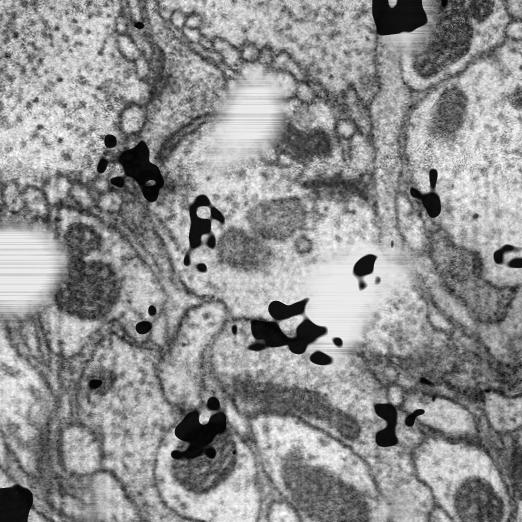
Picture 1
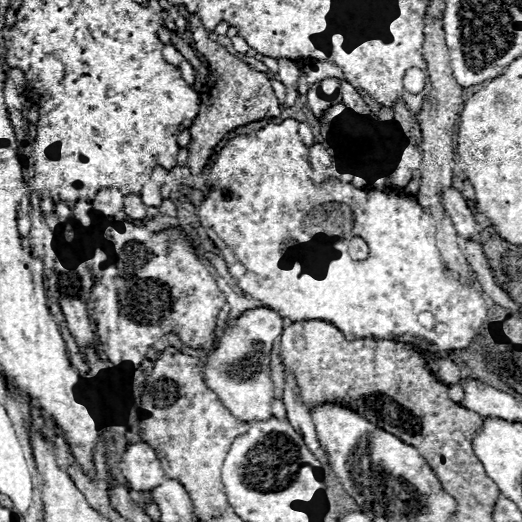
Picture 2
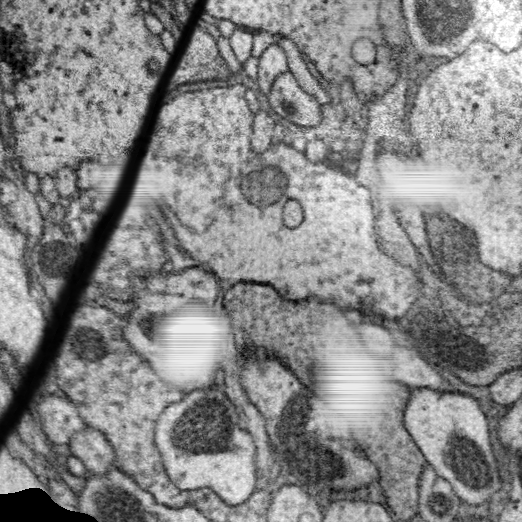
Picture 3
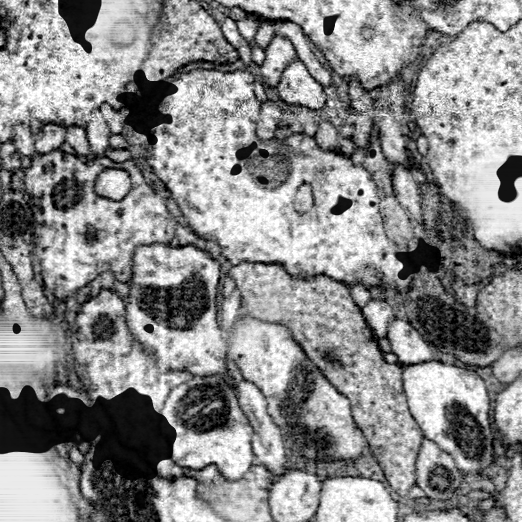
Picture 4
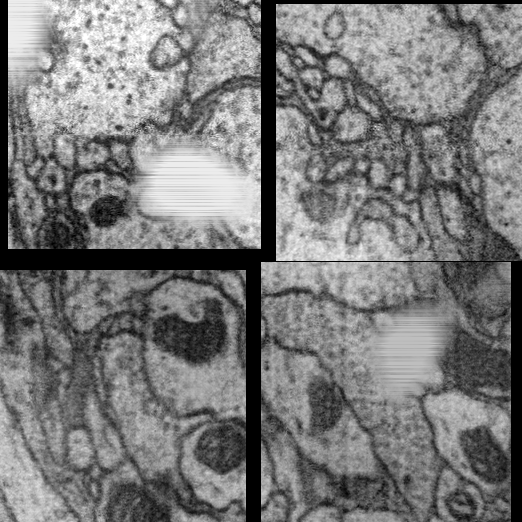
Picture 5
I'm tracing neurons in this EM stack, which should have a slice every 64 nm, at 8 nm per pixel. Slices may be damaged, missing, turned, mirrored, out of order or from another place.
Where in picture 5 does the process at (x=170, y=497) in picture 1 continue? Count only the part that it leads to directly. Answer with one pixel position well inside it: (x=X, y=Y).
(x=223, y=462)

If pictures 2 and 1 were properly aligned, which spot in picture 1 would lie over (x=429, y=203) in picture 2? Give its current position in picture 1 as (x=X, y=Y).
(x=375, y=205)

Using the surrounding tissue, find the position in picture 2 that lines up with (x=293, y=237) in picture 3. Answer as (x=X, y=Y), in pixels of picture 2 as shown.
(x=358, y=273)

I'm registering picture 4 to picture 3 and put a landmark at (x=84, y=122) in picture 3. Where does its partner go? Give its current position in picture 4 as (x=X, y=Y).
(x=51, y=85)

